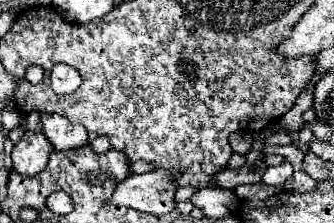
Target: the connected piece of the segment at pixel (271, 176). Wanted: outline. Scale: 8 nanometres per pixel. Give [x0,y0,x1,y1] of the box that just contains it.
[262,163,292,185]

